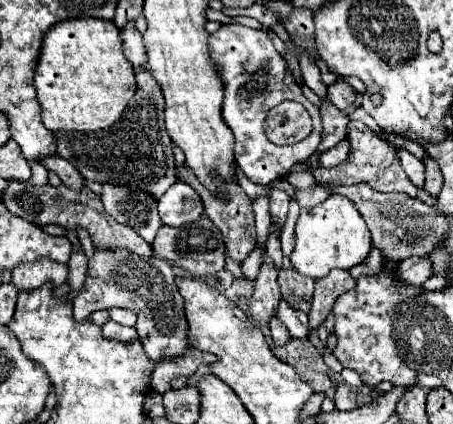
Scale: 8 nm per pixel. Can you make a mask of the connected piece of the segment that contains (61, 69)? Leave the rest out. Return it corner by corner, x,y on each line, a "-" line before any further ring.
98,17
66,19
50,27
46,39
42,39
34,73
34,87
40,101
42,123
50,131
98,131
114,125
134,95
134,67
122,53
120,29
114,25
114,21
102,21

